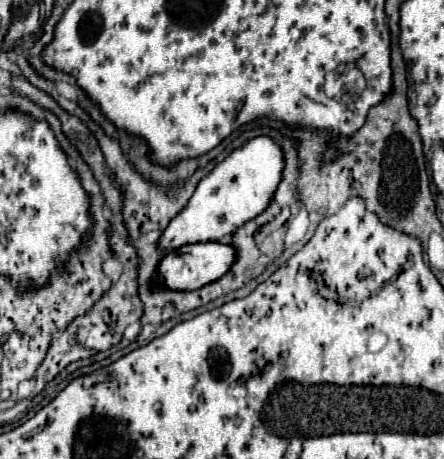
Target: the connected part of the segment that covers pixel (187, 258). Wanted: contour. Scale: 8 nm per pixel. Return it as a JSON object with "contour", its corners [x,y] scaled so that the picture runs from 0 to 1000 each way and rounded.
{"contour":[[[459,527],[441,536],[410,536],[405,545],[378,549],[360,566],[360,614],[378,623],[378,632],[441,632],[514,593],[527,571],[527,540],[495,527]]]}

